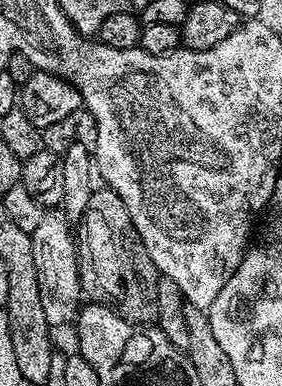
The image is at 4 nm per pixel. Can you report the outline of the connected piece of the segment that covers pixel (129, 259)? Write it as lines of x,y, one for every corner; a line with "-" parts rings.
93,191
90,205
86,205
83,217
78,220
76,256
80,258
80,289
85,300
101,303
131,323
156,323
161,276
118,193

